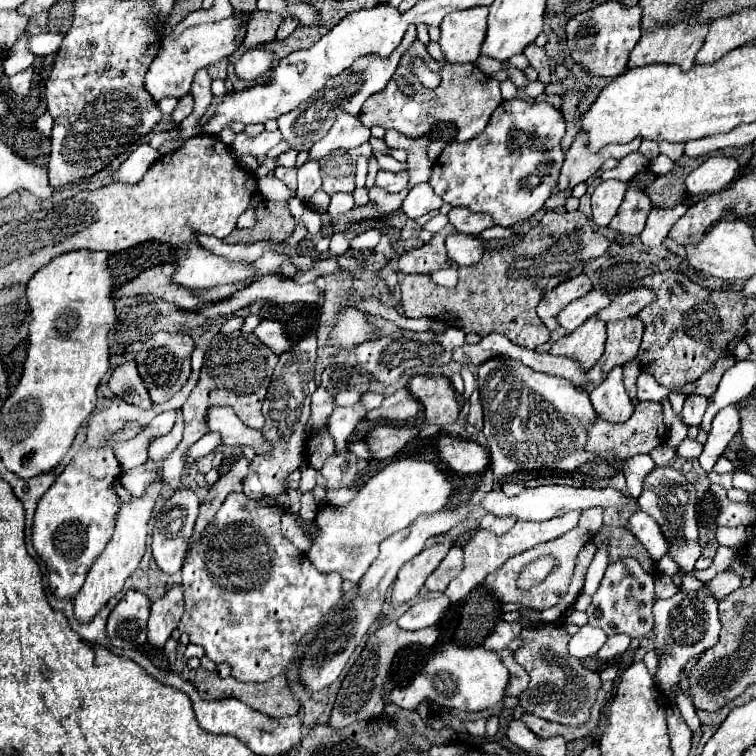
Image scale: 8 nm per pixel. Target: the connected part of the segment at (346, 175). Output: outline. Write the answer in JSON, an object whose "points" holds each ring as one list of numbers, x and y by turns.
{"points":[[330,154,320,162,322,170,322,190,330,196,338,192,354,192,354,164,348,154]]}

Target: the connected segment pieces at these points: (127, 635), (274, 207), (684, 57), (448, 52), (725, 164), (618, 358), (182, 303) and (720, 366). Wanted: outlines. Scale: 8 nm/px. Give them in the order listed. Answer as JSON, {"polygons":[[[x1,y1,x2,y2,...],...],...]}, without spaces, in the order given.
{"polygons":[[[130,590,108,616,106,634,116,648,132,650,146,642,146,622,150,616,150,600,144,592]],[[262,200,256,212,256,226,248,230,234,230,224,240,230,244,252,244,260,240,284,242,294,232,294,218,288,210,288,204,276,204]],[[674,24,656,26,644,34,640,44,630,52,628,68,648,64,676,64,684,72,694,66,694,56,700,50,708,24]],[[476,6,462,12,454,12,452,16,444,18,444,22,440,24,440,48,448,62,476,62,476,58,480,56,482,42,486,38,488,10,488,6]],[[726,156,708,158,700,168,696,168,686,180,684,188,688,194,716,194,730,186,738,176,738,162]],[[628,318,628,320,618,320,616,324,606,324,606,350,602,358,596,362,594,368,590,368,584,376,584,392,592,392,598,384,604,382,606,374,616,368,624,366,626,362,634,360,642,342,642,332,644,326,640,320]],[[172,264,152,266,152,268,144,270,142,274,138,274,134,280,116,288,112,292,112,296,114,298,124,298,124,296,152,294,160,300,176,304,182,310,192,310,192,308,196,308,196,304,204,304,202,298,192,296,192,290,172,284,170,278,172,278]],[[722,356,708,372,704,372,704,376,698,378,694,393,710,398,710,396,716,392,716,388,718,388,718,382,720,382,720,378,722,378,722,372,728,370,730,366,734,366,734,362,736,362,736,360,734,360,732,356]]]}

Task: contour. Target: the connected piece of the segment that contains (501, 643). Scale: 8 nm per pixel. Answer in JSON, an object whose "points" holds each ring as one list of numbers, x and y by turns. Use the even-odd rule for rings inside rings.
{"points":[[500,620,500,622,494,626,492,634,484,640,484,648,486,648,486,650,494,650,494,652,504,650,504,648,510,644,510,640,514,640,514,638,520,636,520,630,522,630,522,626,520,626,518,622,512,622,512,624,510,624,510,622]]}

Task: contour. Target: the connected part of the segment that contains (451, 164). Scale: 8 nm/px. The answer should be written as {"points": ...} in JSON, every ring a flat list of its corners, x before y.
{"points":[[512,98,502,102,492,114,484,132,468,142,450,142,432,168,428,184,434,192,450,206,464,206,472,212,486,212,494,216,496,224,512,226,526,222,542,204,550,198,552,188,556,186,556,176,560,174,564,152,560,140,564,136,564,118,558,108,552,104,534,104,530,100]]}

